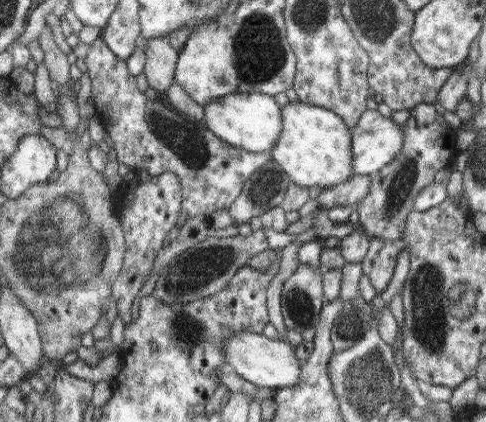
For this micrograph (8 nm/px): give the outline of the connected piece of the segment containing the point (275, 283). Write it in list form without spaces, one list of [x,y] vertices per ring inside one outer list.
[[[289,245],[283,251],[279,251],[279,271],[273,275],[269,281],[269,287],[265,291],[265,307],[267,307],[267,319],[269,323],[277,329],[279,341],[283,341],[283,333],[287,331],[285,319],[281,315],[281,291],[283,291],[283,281],[295,273],[295,269],[301,265],[297,257],[299,245]]]

